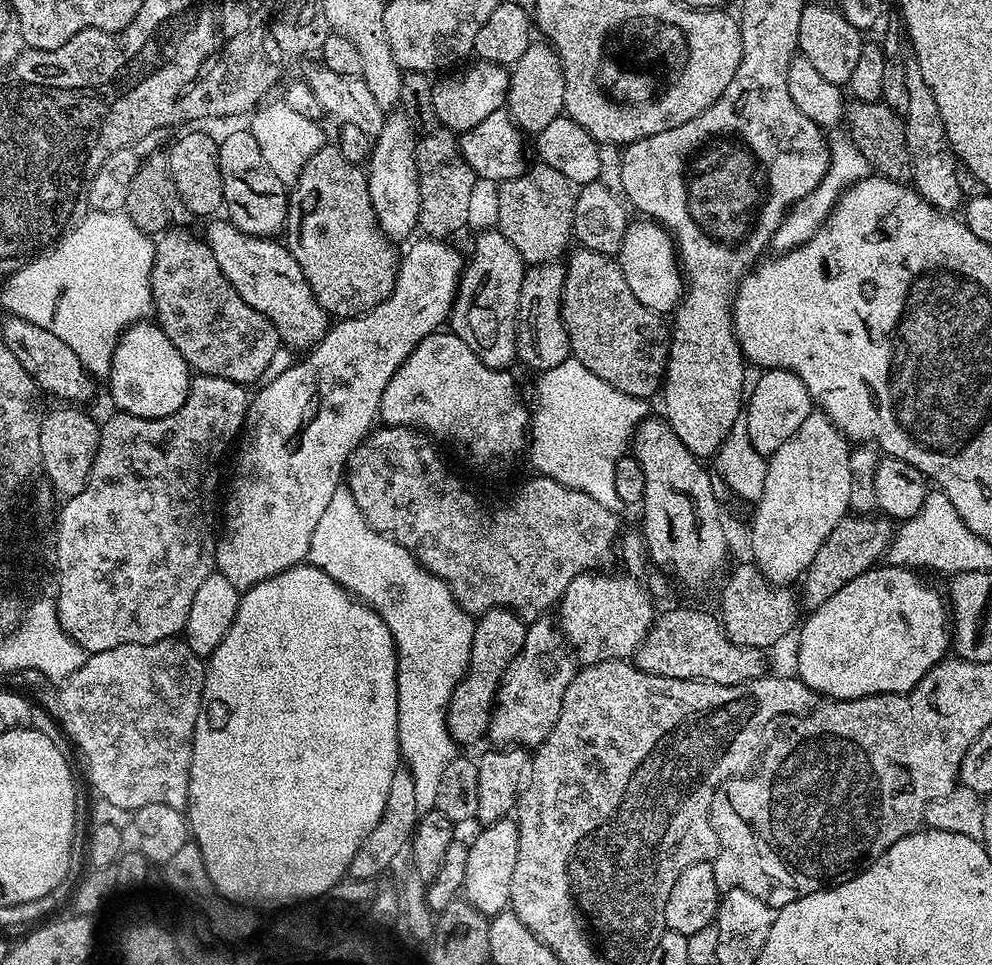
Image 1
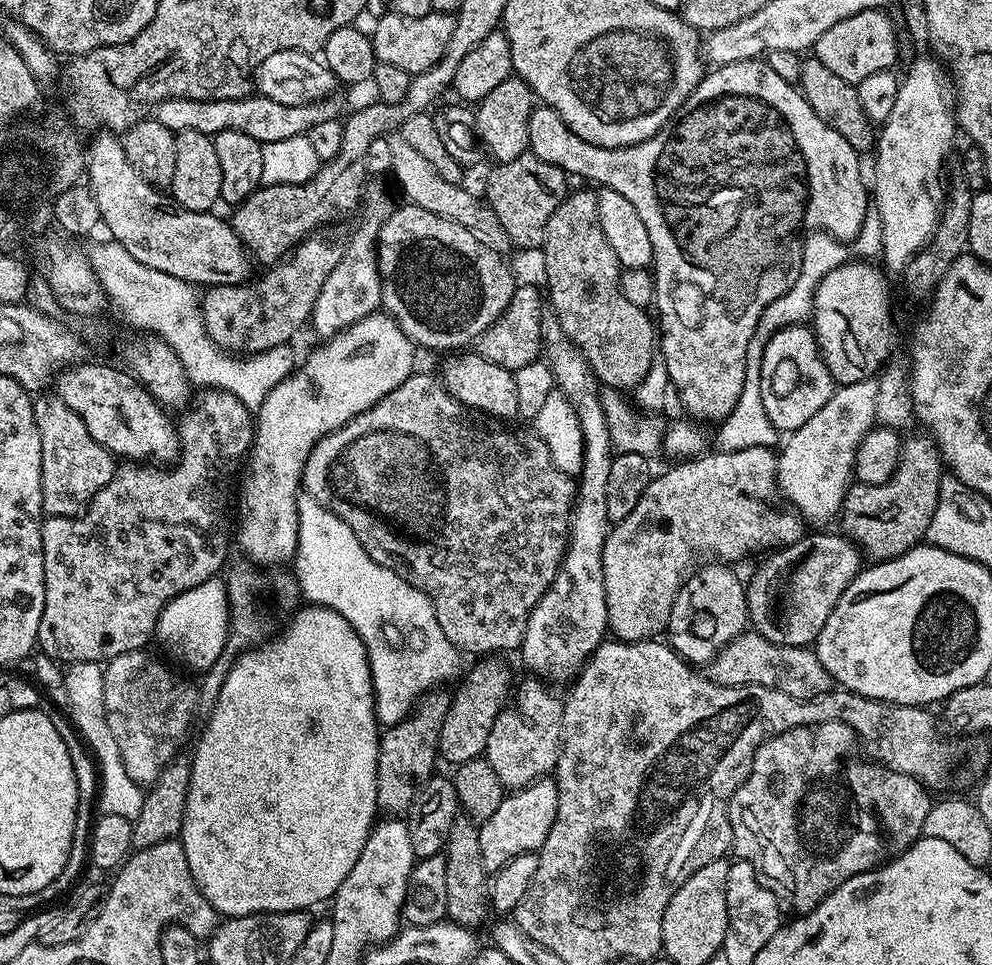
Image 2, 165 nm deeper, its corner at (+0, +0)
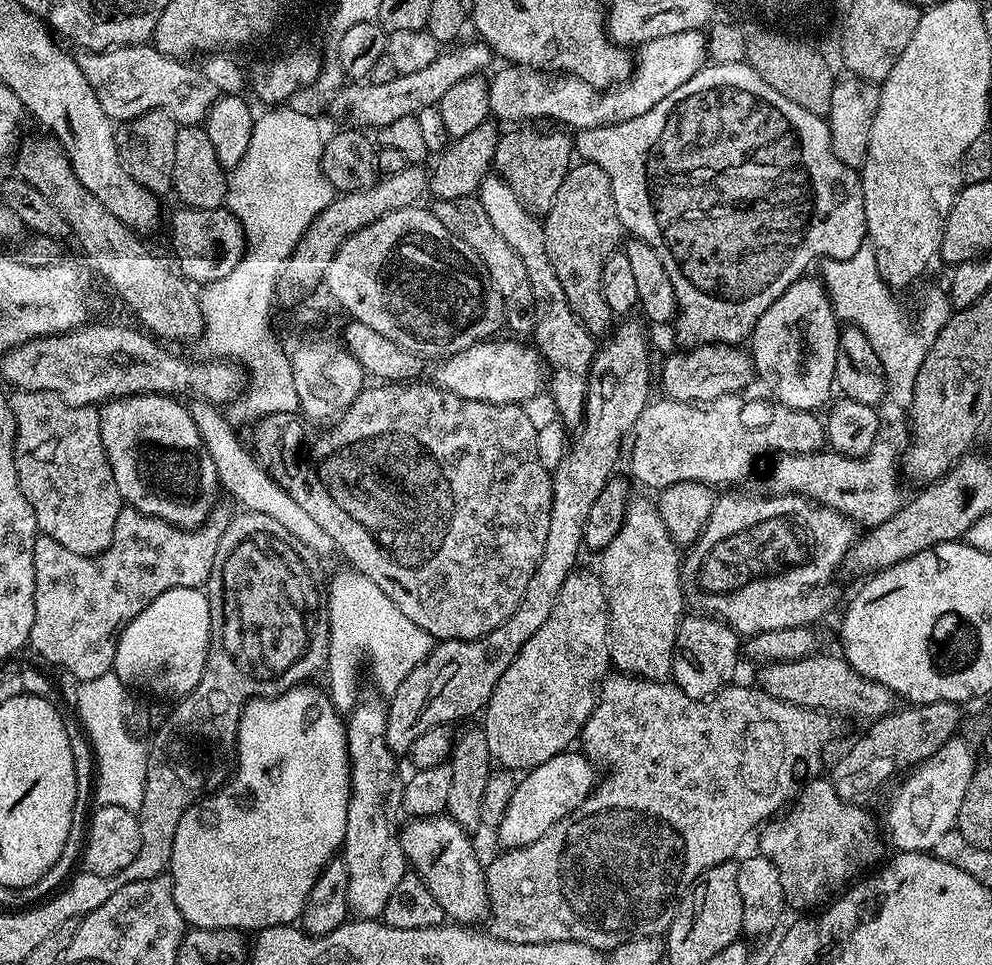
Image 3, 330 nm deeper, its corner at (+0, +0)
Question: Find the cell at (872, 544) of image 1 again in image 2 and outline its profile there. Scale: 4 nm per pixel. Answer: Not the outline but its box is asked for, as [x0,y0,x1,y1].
[838,434,946,561]

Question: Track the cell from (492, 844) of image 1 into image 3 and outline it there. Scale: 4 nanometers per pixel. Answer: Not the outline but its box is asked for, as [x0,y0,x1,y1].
[494,750,597,850]

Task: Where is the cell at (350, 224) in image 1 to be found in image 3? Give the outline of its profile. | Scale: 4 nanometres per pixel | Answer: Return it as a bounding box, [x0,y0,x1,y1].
[168,206,246,286]

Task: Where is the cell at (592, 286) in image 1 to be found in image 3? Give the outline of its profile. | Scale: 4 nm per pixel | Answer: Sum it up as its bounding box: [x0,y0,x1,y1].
[542,162,622,337]

